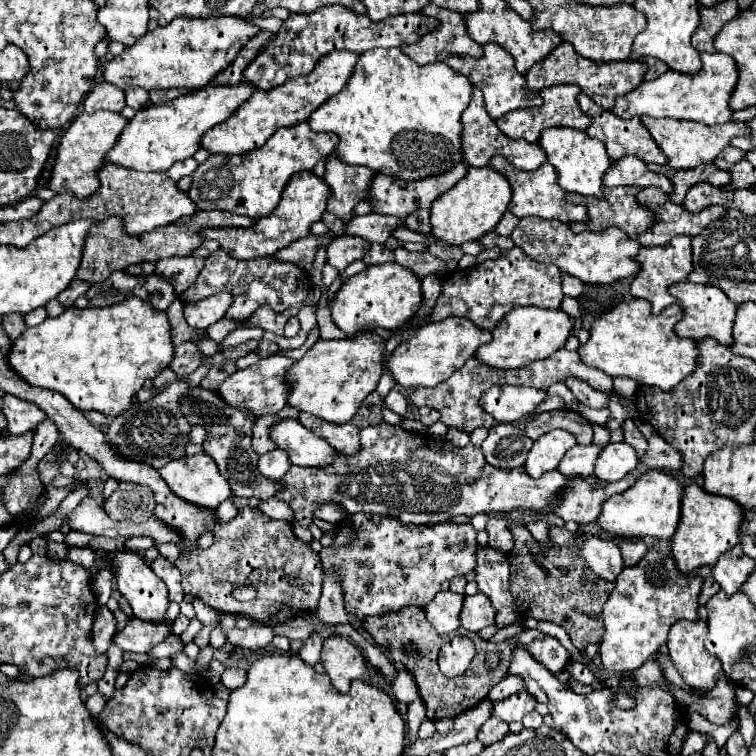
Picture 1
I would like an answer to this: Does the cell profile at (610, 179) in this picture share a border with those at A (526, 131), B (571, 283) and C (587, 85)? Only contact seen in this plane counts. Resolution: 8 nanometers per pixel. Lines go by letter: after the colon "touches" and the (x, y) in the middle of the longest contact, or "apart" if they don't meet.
A: apart
B: apart
C: apart

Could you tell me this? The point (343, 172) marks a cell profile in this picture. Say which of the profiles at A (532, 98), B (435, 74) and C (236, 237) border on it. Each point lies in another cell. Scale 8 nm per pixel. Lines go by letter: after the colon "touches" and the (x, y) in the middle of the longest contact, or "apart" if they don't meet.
A: apart
B: touches (354, 165)
C: touches (329, 192)

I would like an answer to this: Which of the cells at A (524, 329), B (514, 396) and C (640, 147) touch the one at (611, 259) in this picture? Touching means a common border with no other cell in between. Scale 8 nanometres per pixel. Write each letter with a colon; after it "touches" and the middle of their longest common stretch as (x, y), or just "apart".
A: apart
B: apart
C: apart

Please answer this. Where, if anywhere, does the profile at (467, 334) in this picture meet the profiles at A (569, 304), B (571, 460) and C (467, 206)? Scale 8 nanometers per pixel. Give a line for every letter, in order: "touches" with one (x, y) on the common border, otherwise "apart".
A: apart
B: apart
C: apart

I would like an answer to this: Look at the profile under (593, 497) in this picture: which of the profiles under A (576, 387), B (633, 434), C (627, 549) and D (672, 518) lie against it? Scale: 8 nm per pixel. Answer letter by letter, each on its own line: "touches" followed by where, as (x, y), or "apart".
A: apart
B: apart
C: apart
D: touches (613, 495)

